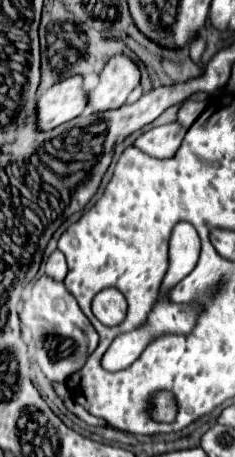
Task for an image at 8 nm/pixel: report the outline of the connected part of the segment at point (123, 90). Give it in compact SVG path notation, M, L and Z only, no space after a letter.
M116 54L104 66L98 86L88 94L88 108L92 112L118 108L126 102L126 98L138 84L140 84L138 66L128 56Z

